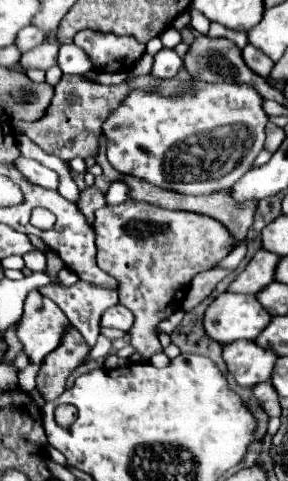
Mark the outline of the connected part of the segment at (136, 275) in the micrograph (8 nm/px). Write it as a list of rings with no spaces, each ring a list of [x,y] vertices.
[[[126,200],[118,206],[105,206],[95,212],[95,244],[98,266],[118,282],[120,304],[132,310],[136,322],[130,330],[136,354],[150,360],[162,352],[156,328],[176,312],[186,296],[190,280],[222,260],[232,246],[232,238],[218,220],[194,212],[164,210],[146,202]]]

